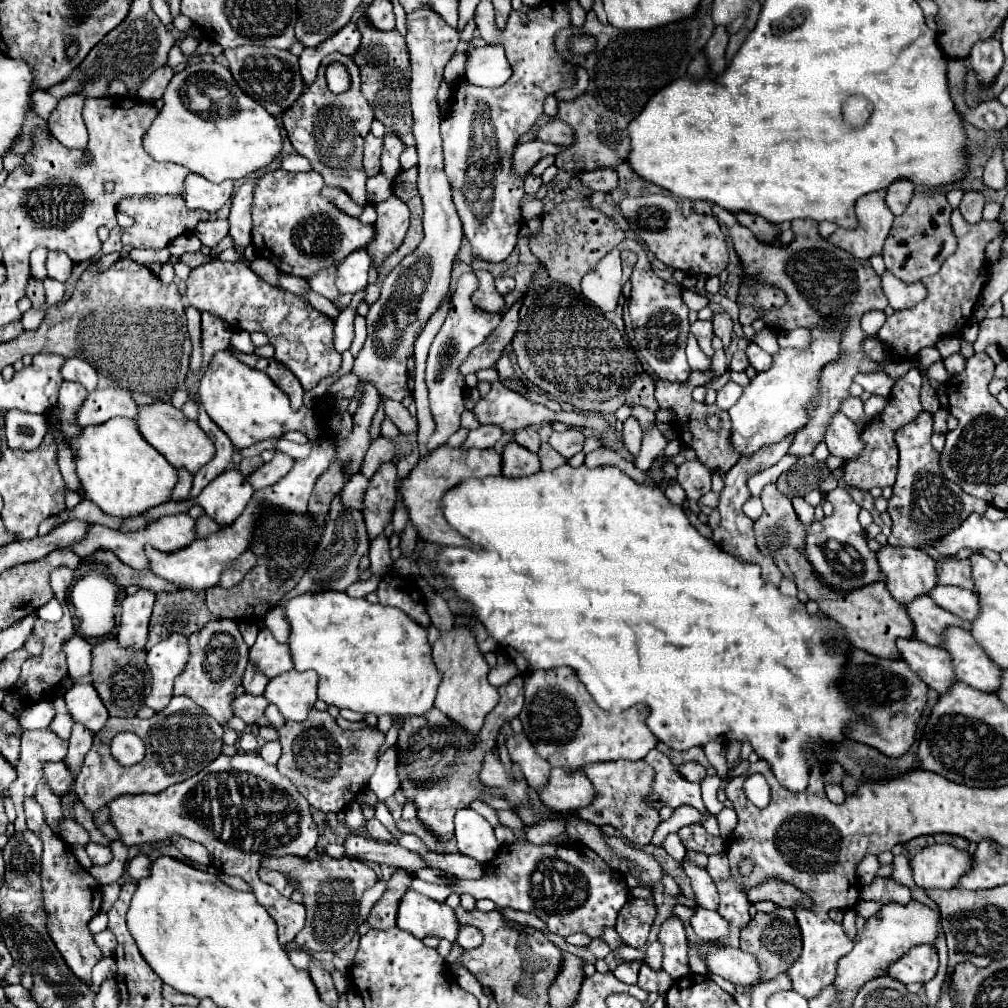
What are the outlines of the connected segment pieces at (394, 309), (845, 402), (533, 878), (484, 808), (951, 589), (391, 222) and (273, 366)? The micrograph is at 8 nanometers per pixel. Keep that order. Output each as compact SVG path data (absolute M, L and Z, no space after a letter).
M416 9L408 15L408 51L412 59L410 103L414 115L414 137L418 149L418 193L424 205L424 239L422 243L394 267L384 283L376 303L370 305L366 315L368 337L358 357L354 359L352 373L374 383L382 397L394 397L402 401L414 393L414 343L418 333L424 331L430 317L442 307L446 293L450 291L450 273L454 257L462 241L462 225L452 203L450 183L442 165L442 139L436 91L442 79L442 69L458 47L458 31L452 29L434 9Z
M846 397L846 399L842 399L840 411L842 411L846 417L850 417L852 421L862 419L864 425L870 421L868 417L864 417L864 407L862 407L862 401L860 401L858 397Z
M516 841L504 845L500 853L486 865L486 877L478 880L457 880L452 885L430 885L412 879L410 889L444 903L448 895L469 894L474 899L492 899L500 909L512 907L538 915L546 927L562 937L584 931L592 939L600 937L604 927L614 927L618 911L628 901L626 879L620 879L592 849L586 845L532 845Z
M474 801L474 803L470 803L482 817L486 817L492 825L498 825L498 817L496 817L496 813L494 813L494 809L492 807L488 807L486 803L482 803L482 801Z
M936 585L928 595L938 607L954 613L960 619L972 621L978 613L978 599L968 589L954 585Z
M390 195L386 201L376 205L376 213L378 213L378 219L374 223L376 237L366 247L366 251L370 253L378 269L384 257L394 249L398 249L398 245L404 241L404 235L410 225L410 209L404 201Z
M234 351L236 357L240 357L248 367L252 369L258 369L262 373L266 373L288 397L290 397L290 405L294 411L298 411L302 407L302 395L304 395L304 389L300 385L300 381L280 363L276 363L274 359L262 359L258 355L244 355L244 353L238 353Z

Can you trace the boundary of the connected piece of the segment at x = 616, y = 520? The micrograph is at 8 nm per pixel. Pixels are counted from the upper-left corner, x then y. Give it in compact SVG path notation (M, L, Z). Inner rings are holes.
M564 463L554 471L538 471L530 477L484 477L458 483L442 495L444 519L452 529L470 539L478 549L456 549L440 547L436 553L436 569L444 577L450 589L454 589L456 599L472 607L474 617L486 627L488 635L498 641L502 651L510 655L516 669L528 675L536 669L572 667L580 681L586 685L594 701L610 711L621 713L637 703L650 707L648 727L658 741L666 743L670 749L686 751L690 747L704 747L706 743L726 737L736 741L750 741L760 759L766 759L778 777L778 781L792 791L802 791L808 785L808 757L804 747L812 749L812 743L838 743L844 739L844 727L856 719L846 699L838 691L838 679L842 675L842 665L846 663L846 653L850 641L842 633L842 627L822 613L808 615L804 603L796 597L786 597L776 585L766 585L760 577L758 565L746 565L736 557L724 553L718 545L702 537L684 515L684 509L672 505L660 487L648 487L636 483L624 471L612 465L602 467L570 467Z

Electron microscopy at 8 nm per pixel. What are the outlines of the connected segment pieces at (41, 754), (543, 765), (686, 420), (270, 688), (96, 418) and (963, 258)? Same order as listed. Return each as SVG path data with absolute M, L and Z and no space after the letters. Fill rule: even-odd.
M50 727L38 731L22 731L20 735L22 751L16 765L18 779L10 787L8 795L16 807L14 829L24 831L24 801L34 797L34 789L42 779L42 761L62 761L62 753L66 753L66 741L60 739Z
M524 733L510 735L506 739L506 749L510 753L510 759L520 765L530 787L538 789L538 787L546 785L550 763L536 753L534 745L528 741L528 737Z
M710 369L706 371L692 371L690 379L684 383L668 383L668 381L658 381L656 383L656 399L660 409L672 409L676 411L676 421L674 427L678 431L678 437L686 447L692 447L698 455L698 459L708 467L714 469L720 467L720 473L726 473L731 467L738 462L738 457L734 457L734 451L730 449L730 417L726 417L726 411L720 411L716 405L706 405L706 403L696 403L692 399L692 391L710 381ZM708 415L718 415L722 421L722 427L718 431L712 431L708 427L706 417Z
M296 669L286 671L268 681L264 697L278 707L288 721L304 721L308 711L314 707L318 675L314 671L298 673Z
M122 387L112 389L96 389L88 393L82 407L76 411L76 423L86 425L98 425L112 417L134 417L136 403L130 397L130 391Z
M954 209L952 211L952 229L958 237L958 249L952 257L948 257L944 261L942 269L936 275L922 279L922 283L928 291L928 297L910 309L894 311L876 335L886 347L896 347L896 355L916 357L920 349L934 347L946 335L958 335L962 339L960 353L966 359L974 355L974 347L972 347L972 343L968 343L962 337L962 331L974 313L974 305L976 305L978 297L982 295L982 289L986 287L988 263L986 263L984 249L994 237L998 237L1002 233L1002 223L984 221L984 219L978 223L968 223L962 217L960 209Z

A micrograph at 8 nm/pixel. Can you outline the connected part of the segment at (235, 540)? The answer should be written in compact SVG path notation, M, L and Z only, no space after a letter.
M250 505L244 509L244 513L230 525L230 529L224 529L218 535L210 535L206 539L196 539L188 547L182 547L172 553L158 553L154 547L146 547L146 557L150 563L150 571L154 571L158 577L174 583L180 589L192 589L192 591L204 591L220 581L220 573L232 565L232 561L246 551L246 541L250 541L250 529L254 529L254 509Z

